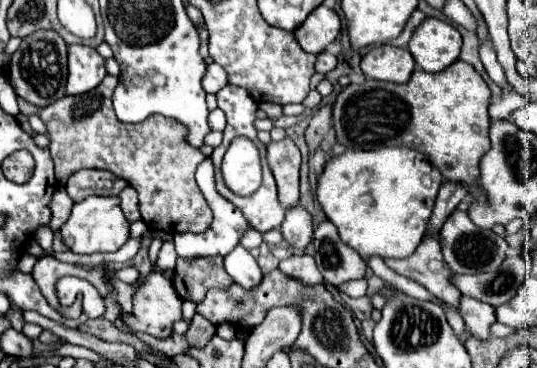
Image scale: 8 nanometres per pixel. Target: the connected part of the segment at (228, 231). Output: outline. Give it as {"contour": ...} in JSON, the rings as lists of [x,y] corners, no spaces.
{"contour":[[[208,156],[200,166],[198,166],[198,172],[196,172],[196,182],[204,194],[204,198],[208,200],[208,206],[212,208],[214,212],[214,222],[212,226],[202,232],[202,234],[174,234],[174,244],[176,244],[176,252],[180,258],[184,260],[194,260],[194,258],[208,258],[208,256],[226,256],[228,252],[232,252],[238,244],[238,240],[242,238],[242,234],[248,230],[248,222],[244,220],[242,212],[230,204],[226,198],[222,198],[218,192],[216,192],[216,180],[214,180],[214,164],[212,164],[212,158]]]}

